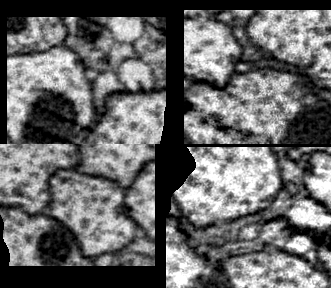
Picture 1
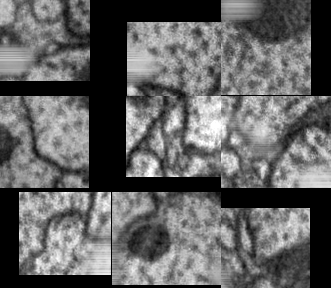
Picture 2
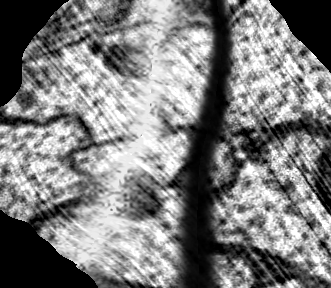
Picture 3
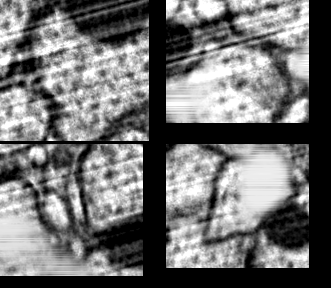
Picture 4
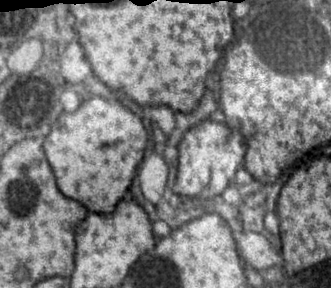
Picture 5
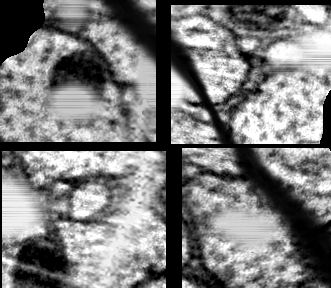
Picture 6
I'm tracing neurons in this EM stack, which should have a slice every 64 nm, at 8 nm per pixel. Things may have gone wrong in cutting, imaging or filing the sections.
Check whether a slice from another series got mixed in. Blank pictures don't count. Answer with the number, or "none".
none

